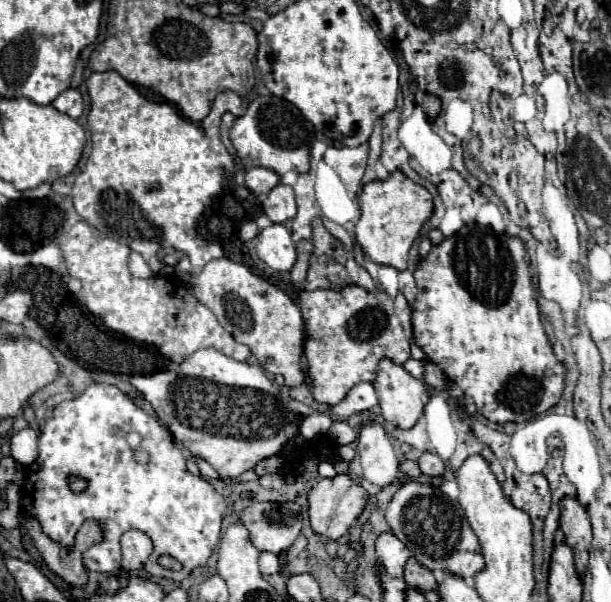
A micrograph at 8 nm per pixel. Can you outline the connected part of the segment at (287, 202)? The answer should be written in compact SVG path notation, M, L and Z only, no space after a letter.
M279 184L275 186L265 202L263 202L263 212L273 220L273 222L287 222L295 216L297 206L295 206L295 194L293 188L287 184Z

